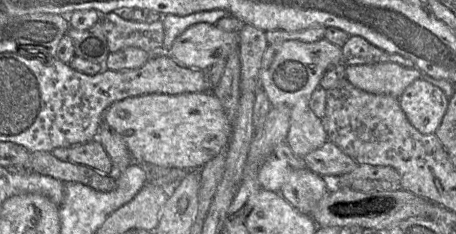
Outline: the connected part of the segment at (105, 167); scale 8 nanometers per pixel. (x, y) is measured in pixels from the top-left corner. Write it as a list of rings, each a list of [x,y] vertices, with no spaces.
[[[99,140],[73,145],[68,150],[68,161],[91,167],[103,174],[114,174],[113,162]]]

